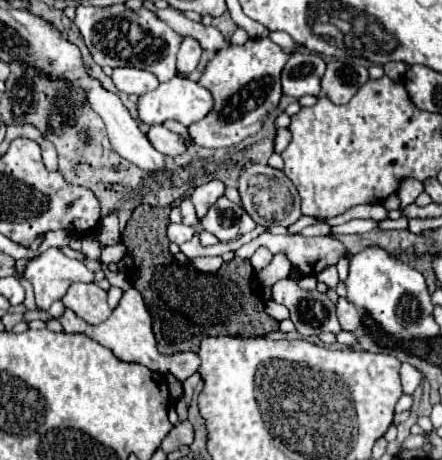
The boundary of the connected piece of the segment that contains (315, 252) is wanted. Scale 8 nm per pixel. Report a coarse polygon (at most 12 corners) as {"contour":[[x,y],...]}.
{"contour":[[263,233],[235,251],[249,259],[255,245],[283,253],[303,277],[347,257],[335,237]]}

